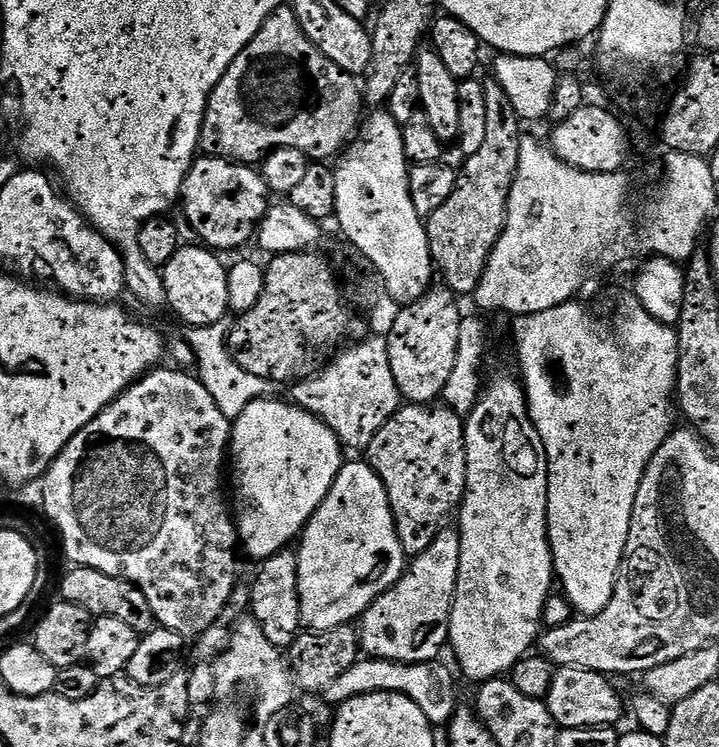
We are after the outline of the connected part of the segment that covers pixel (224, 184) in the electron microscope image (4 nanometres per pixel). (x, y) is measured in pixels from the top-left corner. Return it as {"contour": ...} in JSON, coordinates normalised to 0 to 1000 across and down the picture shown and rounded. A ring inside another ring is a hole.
{"contour":[[[284,206],[259,233],[253,278],[256,273],[256,289],[263,303],[280,316],[277,320],[288,331],[296,335],[334,332],[357,315],[363,295],[376,277],[373,262],[373,245],[355,224]]]}

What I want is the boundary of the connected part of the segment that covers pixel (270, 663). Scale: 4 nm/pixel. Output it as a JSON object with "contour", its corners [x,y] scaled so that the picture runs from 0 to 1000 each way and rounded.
{"contour":[[[341,827],[328,841],[324,839],[316,866],[296,888],[302,933],[320,932],[331,920],[346,917],[357,928],[356,948],[364,961],[405,946],[410,938],[408,934],[409,929],[412,930],[412,918],[391,878],[391,871],[371,859],[355,830]]]}

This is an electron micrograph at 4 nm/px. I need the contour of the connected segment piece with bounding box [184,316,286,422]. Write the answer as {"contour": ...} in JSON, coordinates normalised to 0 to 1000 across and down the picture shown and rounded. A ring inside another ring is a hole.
{"contour":[[[312,424],[292,436],[261,439],[256,454],[266,463],[273,477],[273,498],[293,533],[303,542],[303,549],[314,557],[318,565],[325,565],[335,557],[348,538],[359,534],[391,531],[396,526],[396,515],[376,507],[359,506],[356,501],[344,499],[337,490],[324,482],[317,470],[317,447],[323,444],[327,430],[321,424]]]}

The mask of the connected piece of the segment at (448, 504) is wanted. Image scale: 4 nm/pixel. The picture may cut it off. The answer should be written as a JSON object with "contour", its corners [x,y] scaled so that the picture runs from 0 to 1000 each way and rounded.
{"contour":[[[567,538],[526,576],[509,601],[510,620],[534,647],[563,746],[587,742],[619,705],[618,695],[645,672],[651,649],[645,570],[640,556],[616,539]]]}

